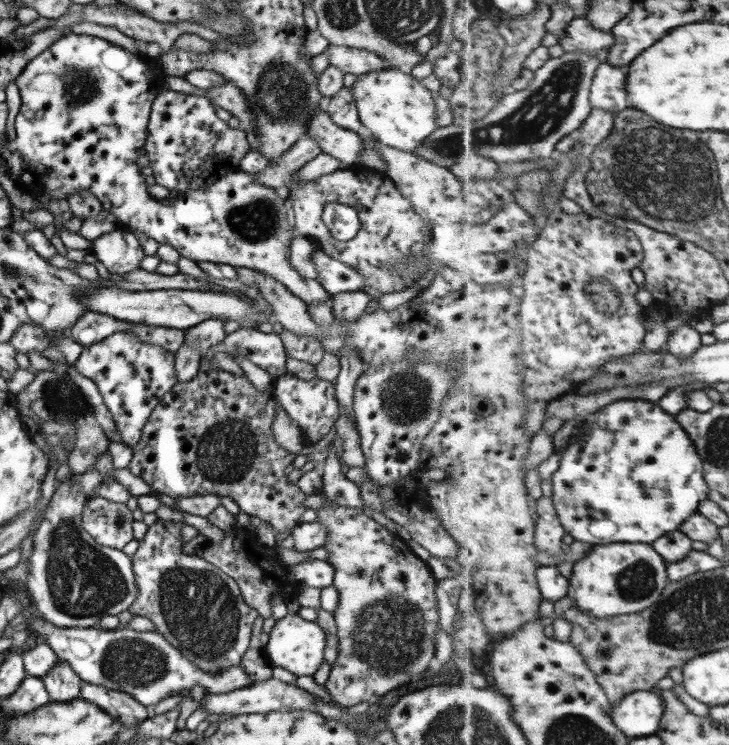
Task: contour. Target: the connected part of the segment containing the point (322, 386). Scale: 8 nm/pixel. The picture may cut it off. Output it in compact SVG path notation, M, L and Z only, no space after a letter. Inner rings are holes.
M287 373L275 379L273 393L286 414L300 427L305 444L310 447L320 442L322 437L332 430L332 426L335 426L339 415L339 402L335 396L334 381L330 382L318 378L308 381Z

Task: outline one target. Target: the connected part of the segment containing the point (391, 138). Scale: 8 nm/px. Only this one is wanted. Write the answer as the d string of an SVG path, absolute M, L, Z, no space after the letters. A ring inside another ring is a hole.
M392 67L358 75L351 93L365 132L386 146L412 153L431 132L440 128L436 126L435 92L412 77L407 69Z

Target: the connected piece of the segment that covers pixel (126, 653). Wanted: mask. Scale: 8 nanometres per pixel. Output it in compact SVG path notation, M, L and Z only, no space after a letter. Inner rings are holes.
M32 612L26 617L24 626L42 636L59 660L67 662L83 682L127 692L144 706L154 706L160 700L178 695L186 688L191 690L194 686L203 686L208 693L224 694L252 684L246 667L242 665L222 669L219 673L200 670L157 631L140 632L126 626L114 630L101 629L99 626L60 628L37 618Z

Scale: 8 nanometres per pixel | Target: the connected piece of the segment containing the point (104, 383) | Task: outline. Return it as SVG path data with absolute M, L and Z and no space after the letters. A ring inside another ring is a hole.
M119 331L96 344L84 347L70 368L96 383L112 413L122 444L133 449L154 407L177 383L175 354L176 351L168 352L159 346L144 344L131 332Z

